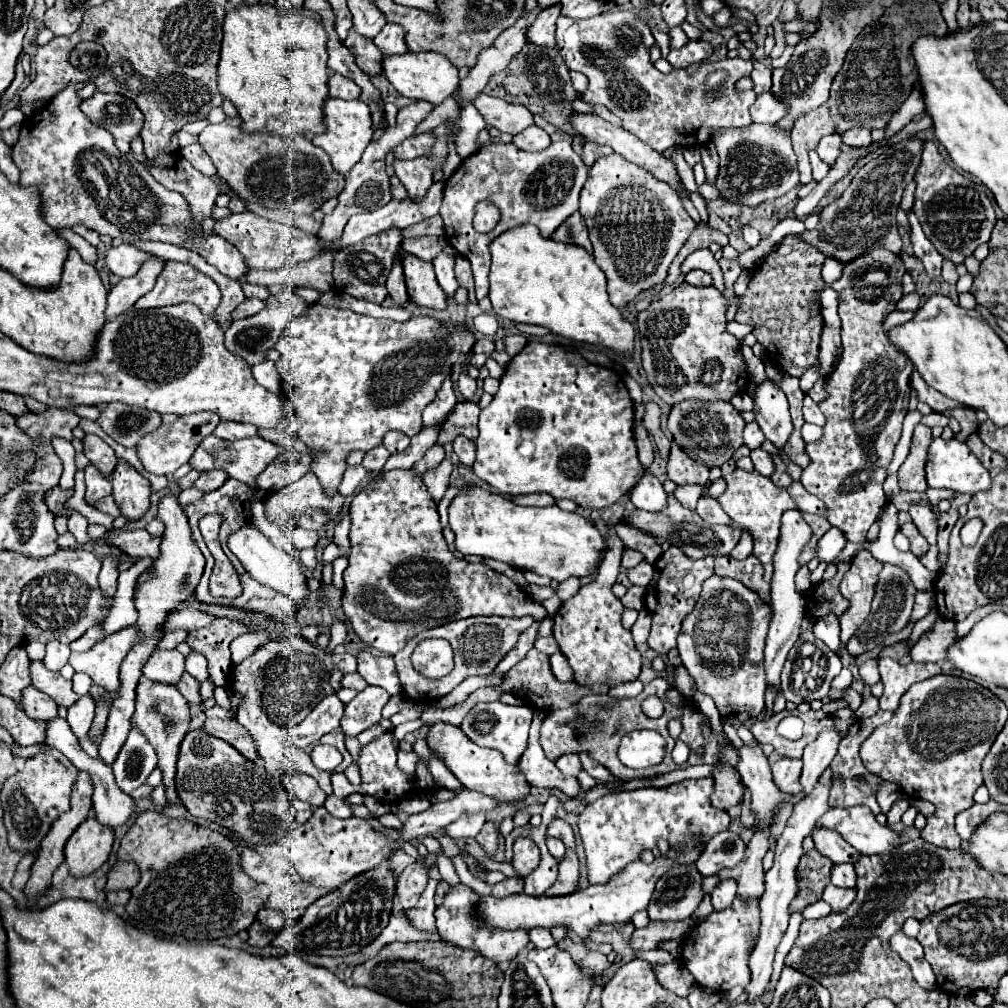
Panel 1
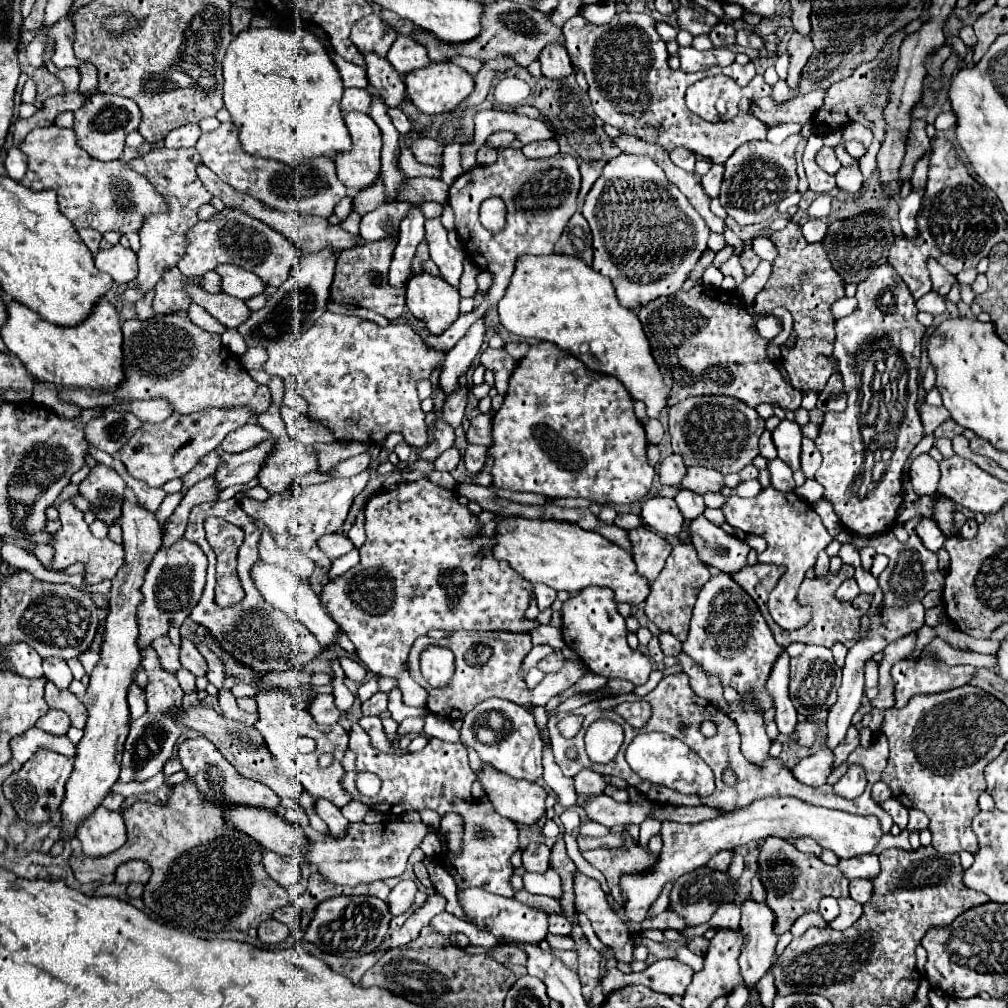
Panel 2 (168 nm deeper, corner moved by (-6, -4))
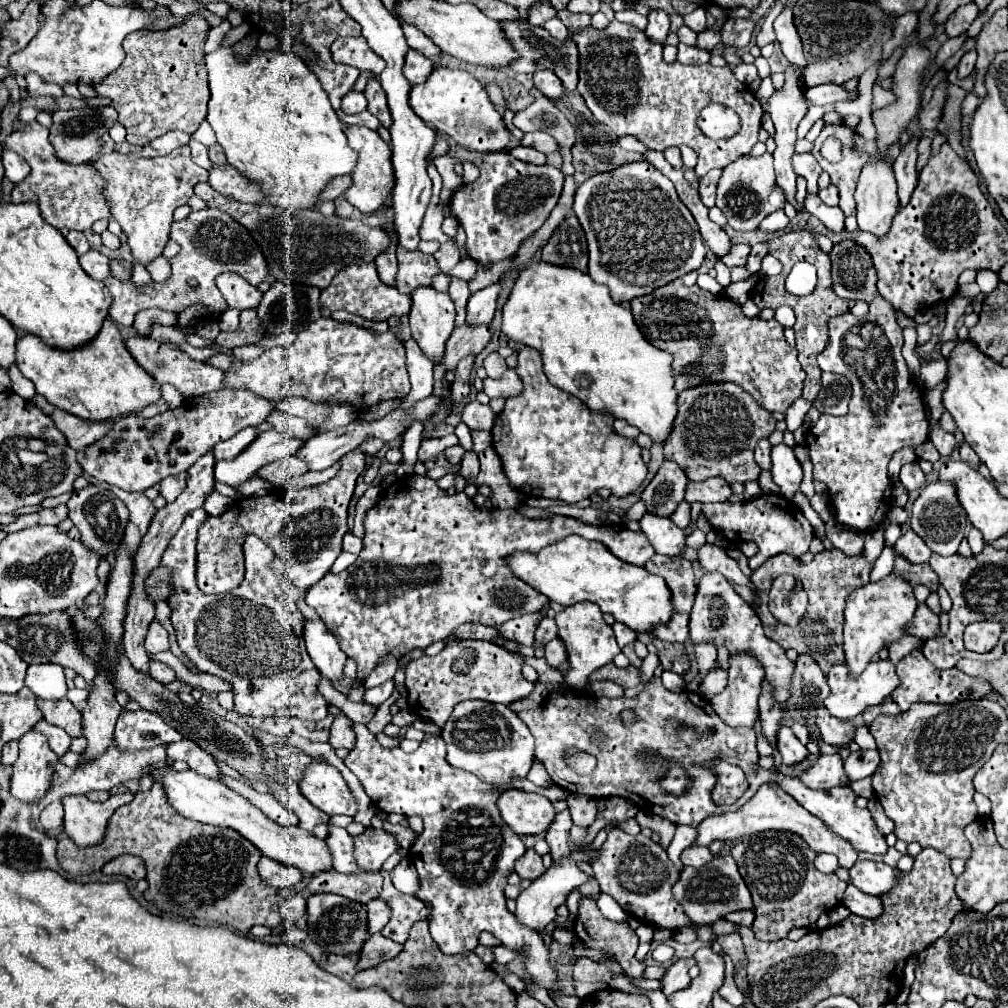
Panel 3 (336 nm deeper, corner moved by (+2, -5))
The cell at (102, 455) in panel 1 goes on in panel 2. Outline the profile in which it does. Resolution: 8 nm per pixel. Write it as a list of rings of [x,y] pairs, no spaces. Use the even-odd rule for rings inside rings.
[[[95,465],[95,469],[79,485],[79,495],[89,501],[95,519],[105,525],[113,525],[121,517],[123,491],[125,481],[105,465]]]

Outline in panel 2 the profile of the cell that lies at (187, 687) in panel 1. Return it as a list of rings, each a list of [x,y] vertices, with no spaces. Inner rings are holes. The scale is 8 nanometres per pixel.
[[[181,667],[181,669],[175,673],[175,677],[177,677],[183,693],[195,693],[195,675],[193,675],[193,673],[189,673],[187,669]]]

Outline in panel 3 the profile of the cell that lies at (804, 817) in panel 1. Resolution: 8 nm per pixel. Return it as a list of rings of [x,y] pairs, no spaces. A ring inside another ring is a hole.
[[[857,750],[845,760],[845,774],[851,782],[867,778],[875,772],[879,764],[879,752],[877,750]]]

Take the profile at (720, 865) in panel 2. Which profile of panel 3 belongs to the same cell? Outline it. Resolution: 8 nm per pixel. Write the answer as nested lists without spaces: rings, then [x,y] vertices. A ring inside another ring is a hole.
[[[693,846],[693,848],[687,848],[683,850],[681,854],[681,862],[685,866],[703,866],[707,864],[709,860],[713,860],[709,848],[703,848],[703,846]]]

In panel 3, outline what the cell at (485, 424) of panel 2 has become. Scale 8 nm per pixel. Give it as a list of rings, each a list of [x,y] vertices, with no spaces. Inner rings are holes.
[[[471,430],[473,436],[473,452],[483,452],[491,446],[491,432],[485,430]]]

